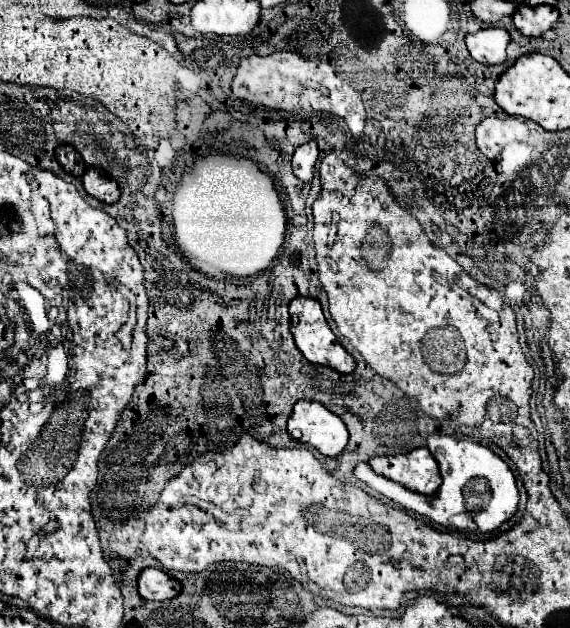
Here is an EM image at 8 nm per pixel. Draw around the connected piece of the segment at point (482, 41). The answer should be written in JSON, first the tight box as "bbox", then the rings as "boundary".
{"bbox":[465,28,509,64],"boundary":[[[481,28],[475,34],[465,36],[465,44],[473,60],[481,64],[501,64],[505,62],[507,54],[505,48],[509,44],[509,32],[505,28]]]}

